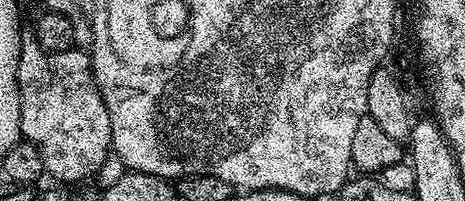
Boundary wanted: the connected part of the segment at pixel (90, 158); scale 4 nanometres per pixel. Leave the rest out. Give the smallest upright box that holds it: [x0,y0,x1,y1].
[17,32,112,184]

